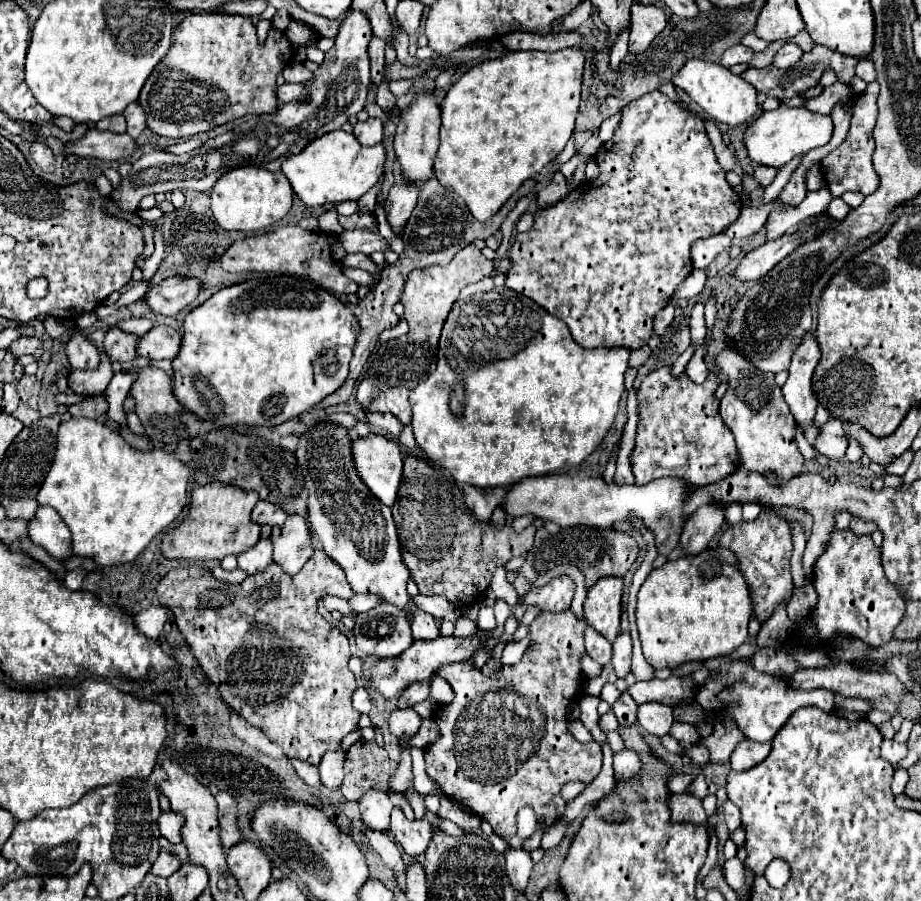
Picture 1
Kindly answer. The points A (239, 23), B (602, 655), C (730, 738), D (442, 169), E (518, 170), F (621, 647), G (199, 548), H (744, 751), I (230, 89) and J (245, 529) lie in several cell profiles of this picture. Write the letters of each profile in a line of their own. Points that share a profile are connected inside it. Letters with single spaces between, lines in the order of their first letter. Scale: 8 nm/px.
A I
B
C
D E
F
G J
H

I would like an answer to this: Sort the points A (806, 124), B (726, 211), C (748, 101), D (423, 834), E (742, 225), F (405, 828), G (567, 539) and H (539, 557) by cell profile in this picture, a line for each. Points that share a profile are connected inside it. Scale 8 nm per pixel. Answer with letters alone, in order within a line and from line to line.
A
B
C
D F
E
G H

